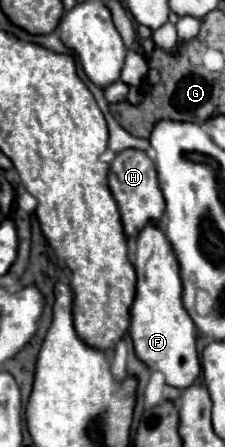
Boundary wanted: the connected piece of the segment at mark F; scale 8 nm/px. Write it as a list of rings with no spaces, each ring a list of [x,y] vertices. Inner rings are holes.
[[[147,224],[139,232],[135,256],[137,286],[135,300],[129,310],[129,334],[133,338],[135,352],[151,370],[163,372],[167,384],[175,388],[187,388],[197,380],[201,364],[195,348],[195,324],[183,306],[183,284],[177,256],[165,232],[157,224]]]

